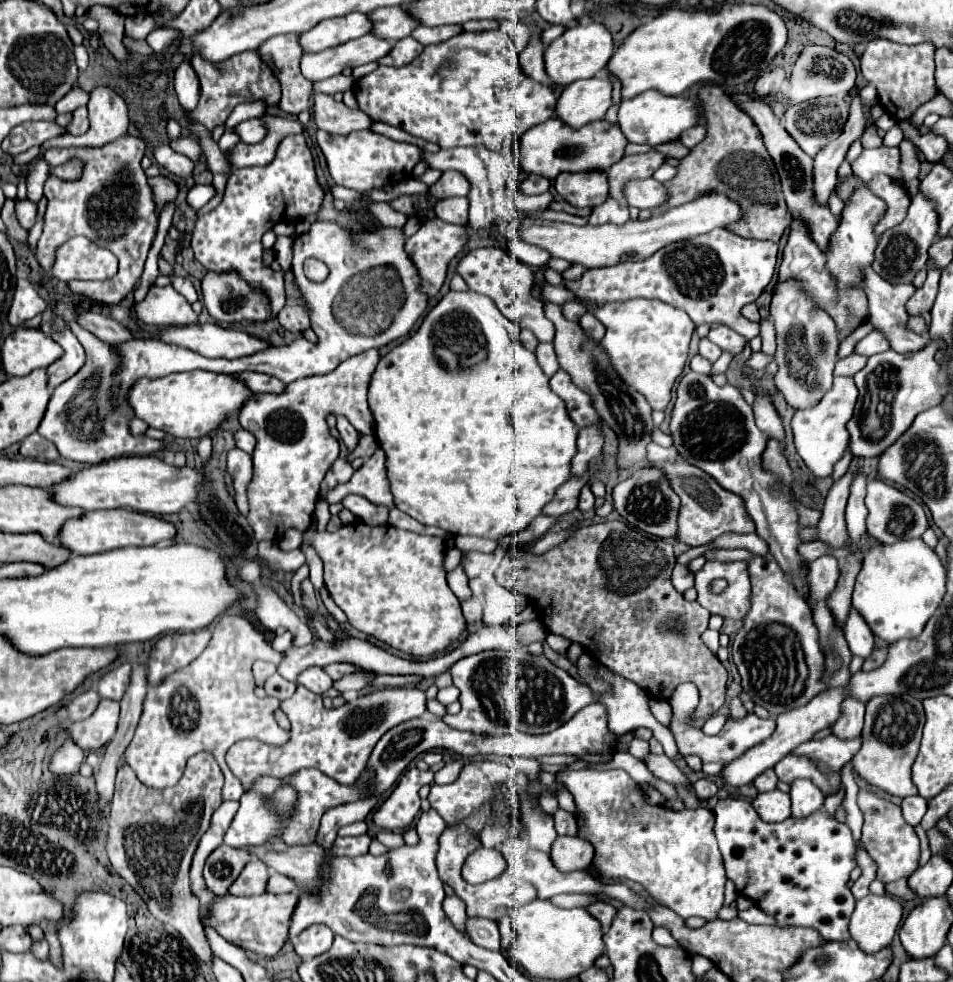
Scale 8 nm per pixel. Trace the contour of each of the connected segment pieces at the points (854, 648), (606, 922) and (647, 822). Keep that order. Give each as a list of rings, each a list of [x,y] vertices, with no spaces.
[[[851,606],[849,610],[849,616],[843,624],[843,634],[845,634],[845,640],[849,642],[849,650],[855,654],[855,656],[861,656],[861,658],[867,658],[873,650],[873,644],[875,644],[875,638],[873,638],[873,632],[871,628],[867,626],[865,618],[861,618],[861,614]]]
[[[595,902],[595,904],[587,906],[587,912],[589,912],[591,916],[595,916],[595,918],[601,922],[603,932],[605,932],[605,928],[607,928],[607,926],[611,926],[613,916],[615,916],[615,912],[617,912],[617,910],[615,910],[611,904],[607,904],[607,902]]]
[[[563,770],[555,776],[555,782],[563,784],[575,798],[577,810],[585,818],[585,828],[579,830],[581,838],[587,838],[595,848],[593,864],[607,880],[631,880],[639,882],[647,894],[671,908],[681,918],[701,916],[707,922],[715,920],[723,908],[725,868],[713,834],[713,812],[709,808],[699,810],[671,810],[665,806],[649,806],[641,798],[639,786],[623,770]]]

